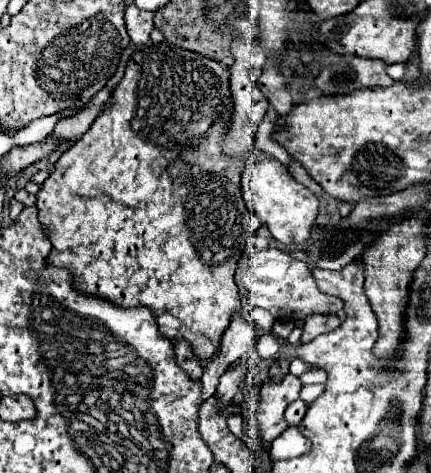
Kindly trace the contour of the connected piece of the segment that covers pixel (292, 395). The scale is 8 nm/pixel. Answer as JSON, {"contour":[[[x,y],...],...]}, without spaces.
{"contour":[[[286,374],[278,380],[268,378],[258,396],[258,408],[254,414],[254,426],[258,430],[258,440],[260,446],[270,452],[270,444],[274,438],[280,436],[280,432],[286,430],[286,420],[284,420],[284,410],[290,402],[294,402],[300,394],[300,378]]]}

